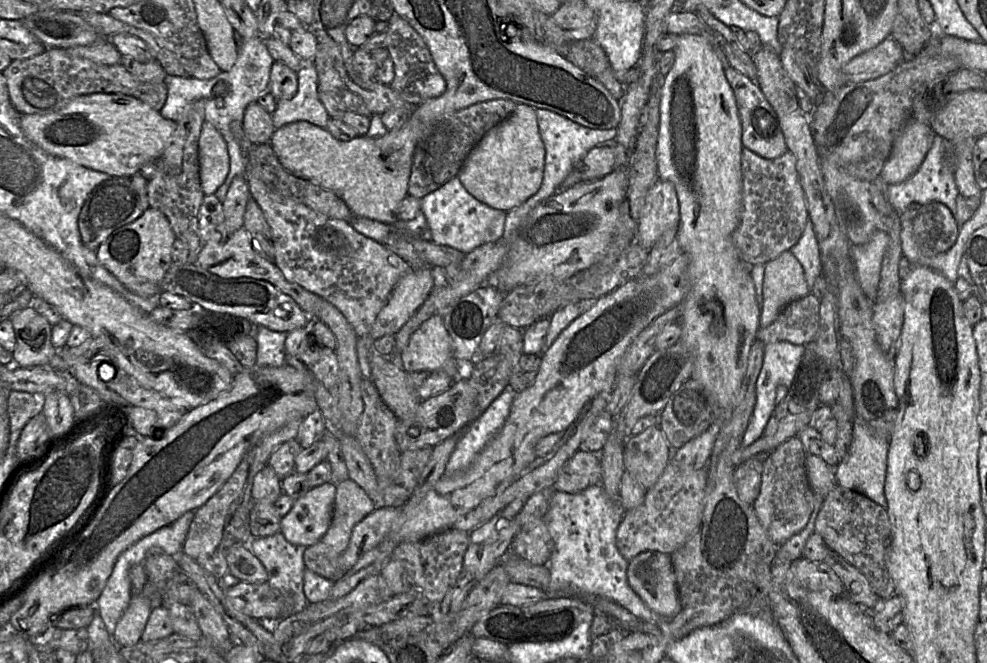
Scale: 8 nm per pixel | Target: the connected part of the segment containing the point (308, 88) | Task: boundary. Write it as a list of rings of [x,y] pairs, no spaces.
[[[304,63],[297,72],[298,90],[288,100],[278,100],[272,113],[275,130],[297,121],[325,128],[330,116],[318,97],[318,74],[312,63]]]

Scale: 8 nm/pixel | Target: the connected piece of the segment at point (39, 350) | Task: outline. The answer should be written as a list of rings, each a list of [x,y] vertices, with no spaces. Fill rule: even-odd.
[[[27,307],[11,318],[16,346],[13,355],[15,366],[32,368],[48,366],[56,354],[52,345],[52,326],[32,307]]]

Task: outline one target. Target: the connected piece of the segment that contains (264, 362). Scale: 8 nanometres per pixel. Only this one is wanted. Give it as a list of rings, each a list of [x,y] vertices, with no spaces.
[[[256,327],[253,332],[257,344],[256,365],[261,367],[280,367],[285,364],[285,340],[287,332]]]

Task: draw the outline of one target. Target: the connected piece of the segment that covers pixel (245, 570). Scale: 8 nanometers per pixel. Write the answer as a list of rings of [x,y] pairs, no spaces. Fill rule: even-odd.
[[[234,544],[228,548],[226,560],[230,573],[241,581],[260,584],[269,580],[262,562],[243,544]]]

